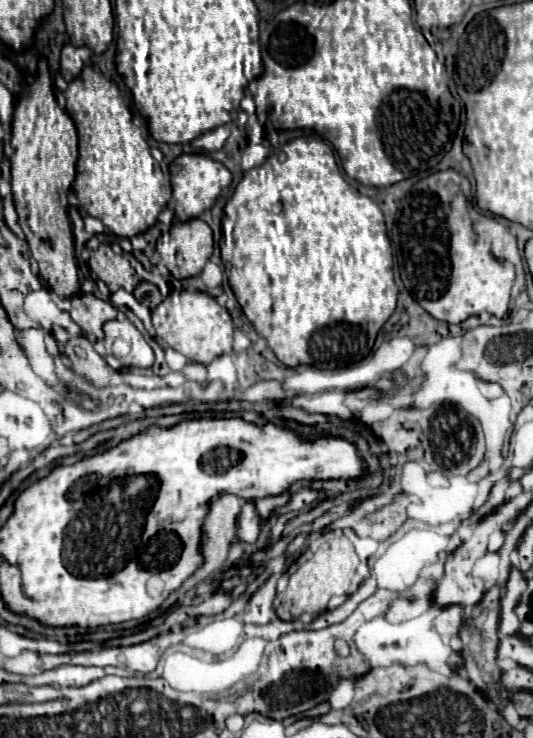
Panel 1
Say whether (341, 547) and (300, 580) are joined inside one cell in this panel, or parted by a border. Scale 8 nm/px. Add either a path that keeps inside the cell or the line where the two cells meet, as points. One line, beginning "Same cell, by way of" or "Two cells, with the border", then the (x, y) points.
Same cell, by way of (320, 566)

